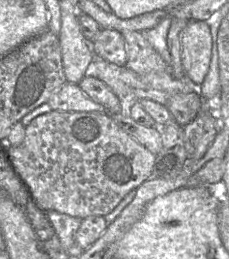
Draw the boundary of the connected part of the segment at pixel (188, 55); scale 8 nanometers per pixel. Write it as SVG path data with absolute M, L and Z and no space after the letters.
M188 21L181 34L181 53L185 77L198 88L208 73L212 56L212 37L206 21Z

